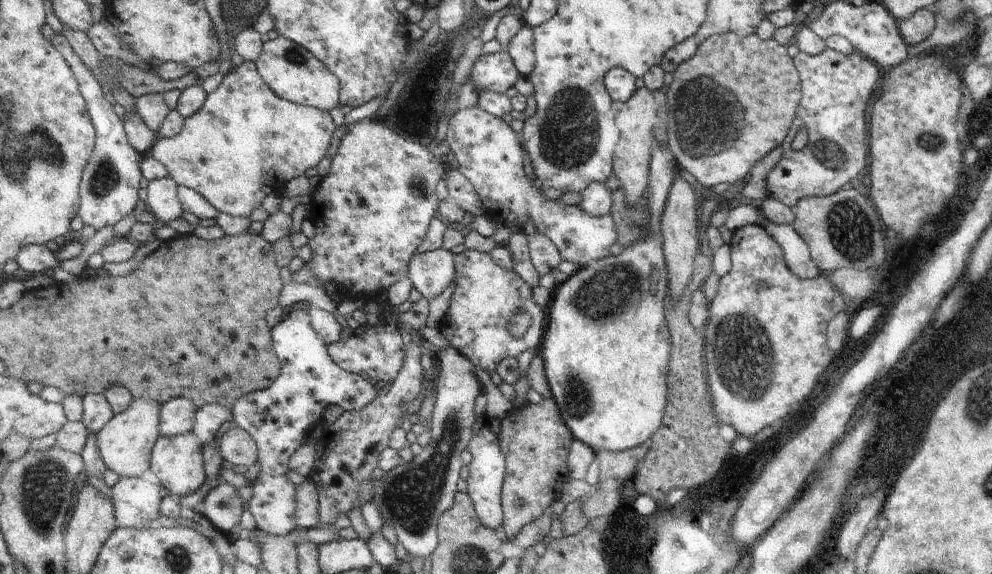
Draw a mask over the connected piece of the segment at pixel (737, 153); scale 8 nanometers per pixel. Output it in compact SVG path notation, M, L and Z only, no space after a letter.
M736 33L714 34L699 47L697 54L678 67L668 96L669 147L673 156L697 180L698 186L711 189L715 184L733 184L775 146L782 144L795 116L801 92L800 80L786 53L772 38L759 40L755 33L740 37Z

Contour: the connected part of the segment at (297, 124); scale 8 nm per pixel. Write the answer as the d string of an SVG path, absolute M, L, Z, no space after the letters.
M244 61L242 65L239 65L233 72L223 78L222 82L214 92L208 94L203 110L199 110L195 116L185 119L181 134L173 138L159 137L156 140L154 147L150 150L149 156L153 156L157 158L157 160L160 160L167 167L170 177L173 178L177 184L200 192L219 212L249 219L249 216L253 214L253 210L259 208L259 206L263 208L263 202L265 202L265 200L259 198L259 186L263 184L265 188L271 188L271 192L273 192L273 190L283 188L283 184L285 184L283 180L301 178L309 168L317 167L317 164L319 164L319 162L327 156L327 152L329 152L329 146L331 146L333 136L335 136L335 130L337 130L337 124L333 122L333 118L331 118L329 111L295 104L283 99L276 92L271 90L271 87L267 84L266 80L263 80L263 76L259 72L256 63Z

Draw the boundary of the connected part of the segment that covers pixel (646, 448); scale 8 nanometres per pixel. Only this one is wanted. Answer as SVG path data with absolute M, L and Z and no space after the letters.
M648 442L645 445L621 452L597 452L597 461L601 468L601 481L613 478L613 480L621 482L631 478L641 466L642 460L647 458L651 448L653 448L653 444Z

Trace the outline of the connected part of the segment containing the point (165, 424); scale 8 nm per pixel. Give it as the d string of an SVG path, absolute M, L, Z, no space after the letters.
M185 397L168 400L161 405L162 436L187 434L195 426L197 406Z

